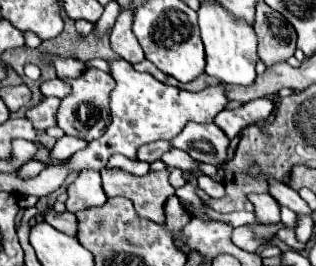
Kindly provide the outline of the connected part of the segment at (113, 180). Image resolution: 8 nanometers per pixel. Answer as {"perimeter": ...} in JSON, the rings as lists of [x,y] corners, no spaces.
{"perimeter":[[[102,169],[102,185],[108,197],[128,197],[134,203],[134,209],[140,217],[150,219],[158,225],[164,223],[164,203],[176,193],[168,183],[168,169],[150,171],[142,177],[132,175],[124,169]]]}

